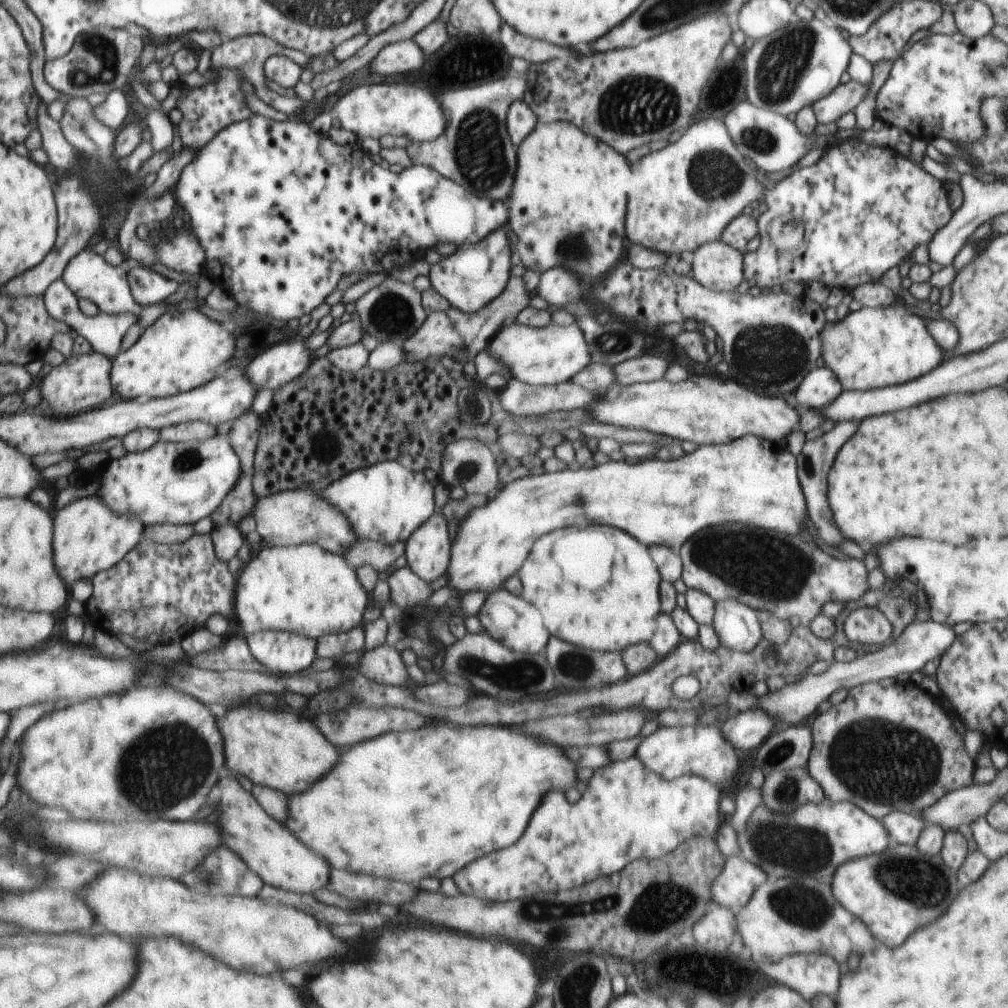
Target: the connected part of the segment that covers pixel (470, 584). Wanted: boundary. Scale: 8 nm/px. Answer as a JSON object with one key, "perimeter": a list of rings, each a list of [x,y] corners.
{"perimeter":[[[751,435],[727,444],[700,445],[693,453],[677,460],[609,461],[592,468],[567,468],[541,476],[523,476],[507,482],[497,496],[487,499],[478,509],[471,510],[457,524],[450,569],[445,574],[445,587],[456,591],[459,599],[475,590],[488,595],[503,589],[501,584],[507,580],[507,576],[517,572],[533,542],[555,528],[573,526],[573,518],[575,526],[587,526],[587,522],[619,526],[648,548],[653,545],[665,546],[675,553],[687,538],[716,525],[739,522],[761,526],[763,530],[773,530],[779,534],[799,535],[797,526],[804,524],[807,510],[806,502],[803,502],[805,494],[797,486],[797,476],[795,458],[785,450],[785,441],[772,443]]]}

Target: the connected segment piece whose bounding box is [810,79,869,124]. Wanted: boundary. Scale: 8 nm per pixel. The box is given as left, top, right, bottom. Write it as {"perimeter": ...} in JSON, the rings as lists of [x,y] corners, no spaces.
{"perimeter":[[[851,79],[847,84],[839,84],[827,96],[810,106],[816,122],[819,124],[835,123],[843,114],[852,112],[853,108],[861,102],[861,98],[865,98],[867,88],[869,86],[863,86]]]}

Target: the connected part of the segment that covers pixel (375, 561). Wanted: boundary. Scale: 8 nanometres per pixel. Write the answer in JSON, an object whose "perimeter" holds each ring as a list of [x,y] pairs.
{"perimeter":[[[358,539],[347,548],[345,554],[351,567],[371,566],[381,573],[393,566],[393,562],[399,556],[405,554],[403,546],[405,546],[404,542],[395,542],[391,546],[391,544],[373,542],[373,540]]]}

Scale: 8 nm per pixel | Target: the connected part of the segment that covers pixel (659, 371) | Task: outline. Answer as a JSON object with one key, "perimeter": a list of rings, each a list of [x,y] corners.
{"perimeter":[[[655,354],[642,355],[611,366],[617,386],[631,386],[631,384],[645,383],[663,379],[667,370],[667,360]]]}

